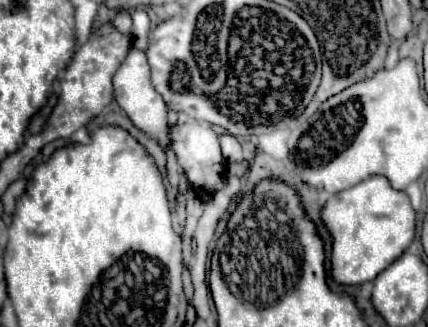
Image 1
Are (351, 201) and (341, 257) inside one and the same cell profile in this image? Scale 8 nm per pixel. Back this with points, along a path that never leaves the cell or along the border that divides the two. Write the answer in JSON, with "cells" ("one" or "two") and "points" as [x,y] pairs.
{"cells":"one","points":[[348,230]]}

